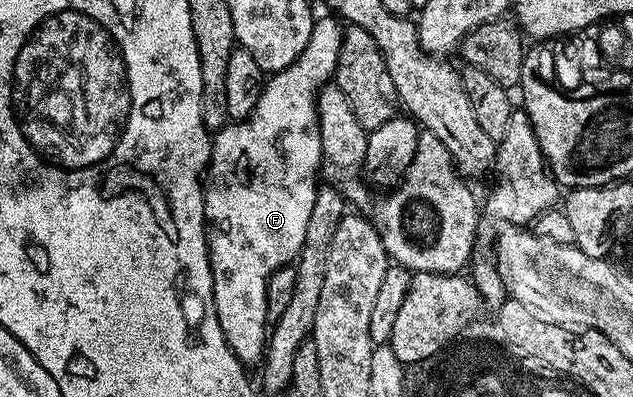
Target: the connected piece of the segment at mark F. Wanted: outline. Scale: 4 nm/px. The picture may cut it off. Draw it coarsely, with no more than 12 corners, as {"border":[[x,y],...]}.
{"border":[[318,16],[203,177],[215,311],[246,367],[267,283],[296,262],[323,169],[317,95],[342,22]]}

